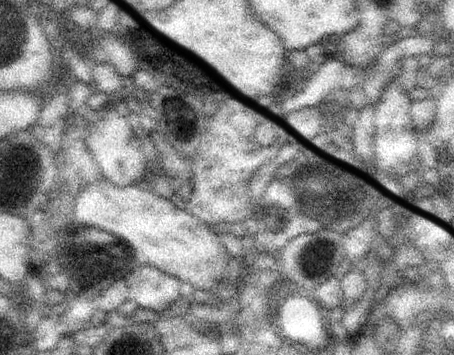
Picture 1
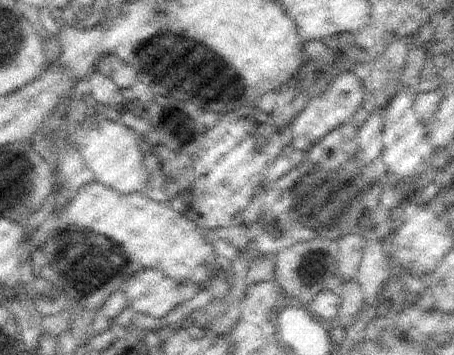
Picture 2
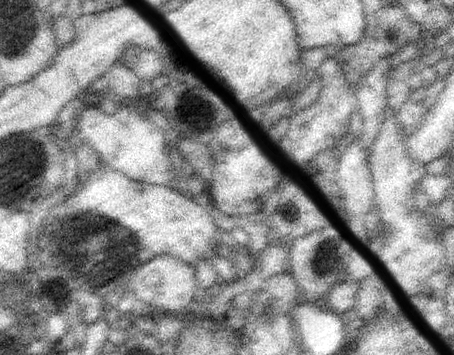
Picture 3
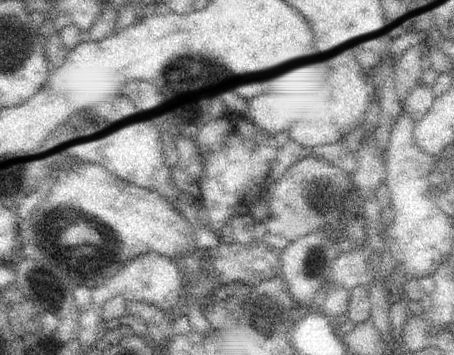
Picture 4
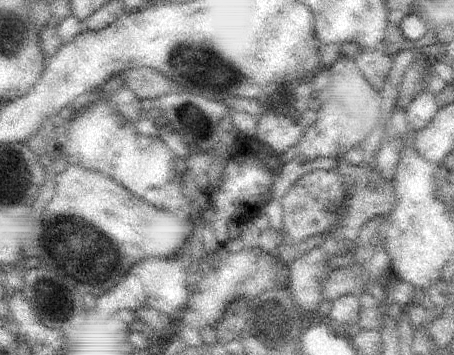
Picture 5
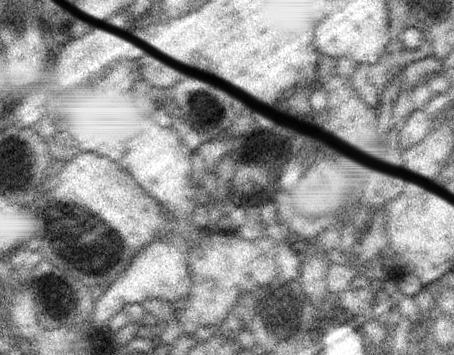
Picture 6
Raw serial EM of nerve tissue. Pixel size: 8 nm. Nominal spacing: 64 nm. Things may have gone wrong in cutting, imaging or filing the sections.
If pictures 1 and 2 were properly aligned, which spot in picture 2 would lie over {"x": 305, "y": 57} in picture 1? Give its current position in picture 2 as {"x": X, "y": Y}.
{"x": 314, "y": 46}

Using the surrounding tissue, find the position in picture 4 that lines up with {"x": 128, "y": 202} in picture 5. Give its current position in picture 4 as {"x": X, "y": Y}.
{"x": 123, "y": 191}

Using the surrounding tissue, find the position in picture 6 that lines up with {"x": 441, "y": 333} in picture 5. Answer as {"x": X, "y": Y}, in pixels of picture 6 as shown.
{"x": 446, "y": 324}

